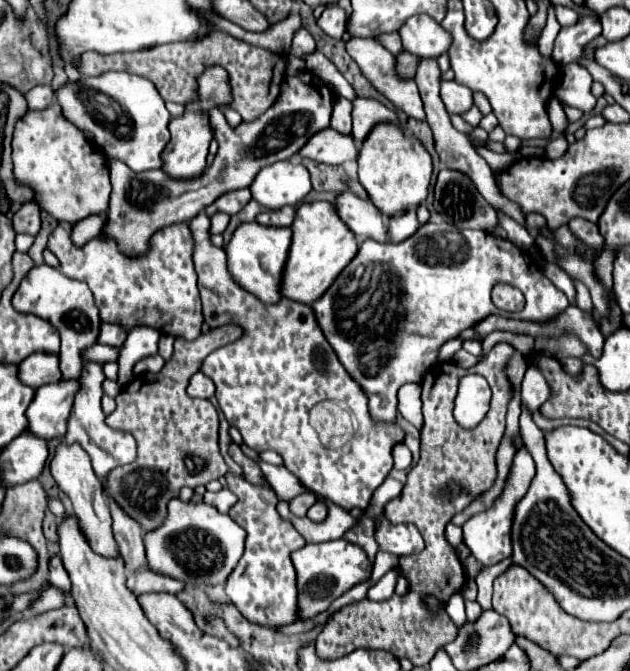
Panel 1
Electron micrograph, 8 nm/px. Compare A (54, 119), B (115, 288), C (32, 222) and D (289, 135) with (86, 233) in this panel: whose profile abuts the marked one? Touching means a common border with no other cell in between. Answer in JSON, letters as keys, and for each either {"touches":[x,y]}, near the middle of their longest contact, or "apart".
{"A":{"touches":[85,217]},"B":{"touches":[74,244]},"C":"apart","D":{"touches":[102,225]}}

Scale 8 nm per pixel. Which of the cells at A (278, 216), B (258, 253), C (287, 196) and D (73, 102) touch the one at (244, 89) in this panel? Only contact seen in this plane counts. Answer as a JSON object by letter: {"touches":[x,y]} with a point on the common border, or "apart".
{"A":"apart","B":"apart","C":"apart","D":{"touches":[131,74]}}

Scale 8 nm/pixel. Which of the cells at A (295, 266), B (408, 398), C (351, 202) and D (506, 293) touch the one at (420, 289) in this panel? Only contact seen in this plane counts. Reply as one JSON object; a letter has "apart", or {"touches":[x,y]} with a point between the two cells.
{"A":{"touches":[337,276]},"B":{"touches":[399,389]},"C":{"touches":[376,241]},"D":{"touches":[504,310]}}

